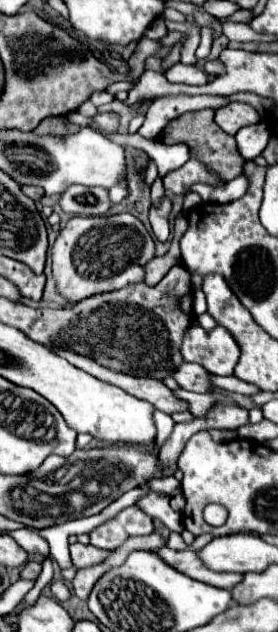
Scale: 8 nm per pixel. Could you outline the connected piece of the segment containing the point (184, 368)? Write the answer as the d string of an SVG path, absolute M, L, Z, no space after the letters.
M182 363L174 373L174 379L176 379L178 387L186 389L186 391L194 391L194 393L206 393L212 387L210 385L210 375L200 367L202 365Z

